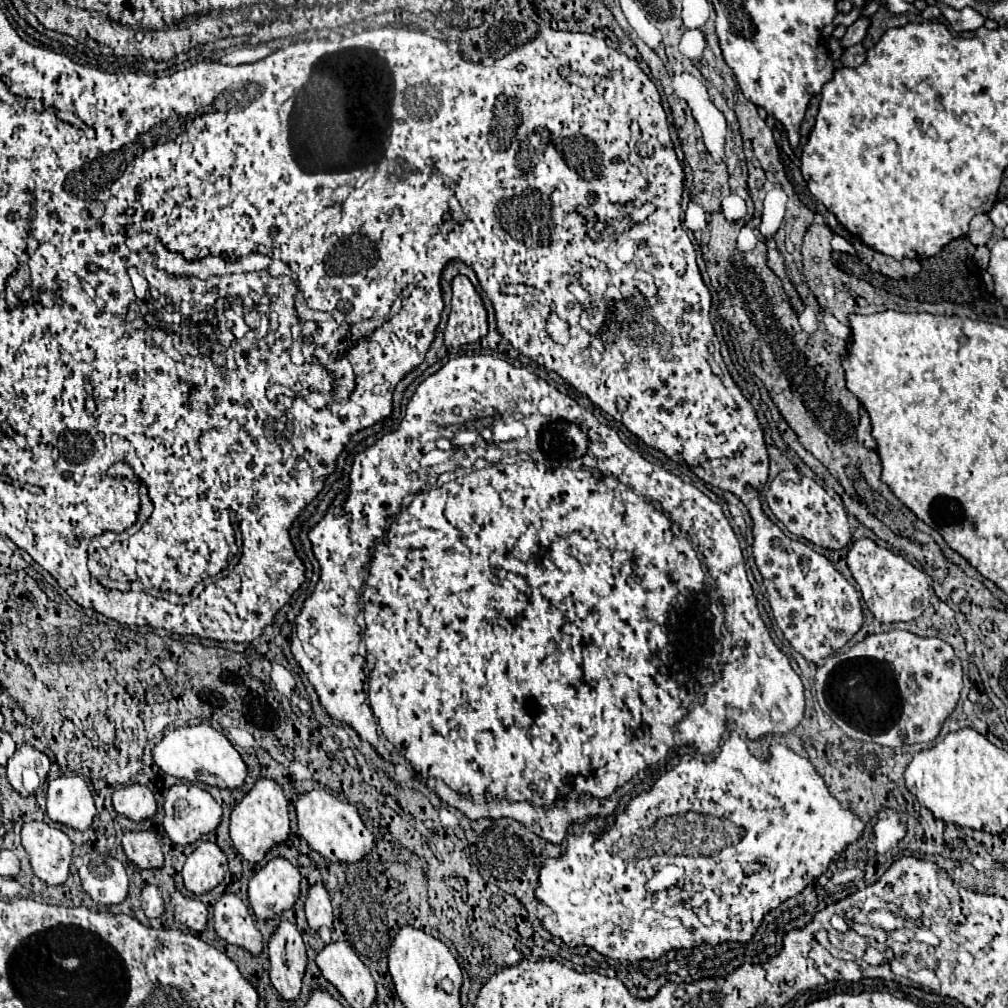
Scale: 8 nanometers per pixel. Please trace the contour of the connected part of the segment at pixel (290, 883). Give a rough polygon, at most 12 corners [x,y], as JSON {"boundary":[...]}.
{"boundary":[[268,861],[248,887],[258,921],[292,909],[300,871]]}

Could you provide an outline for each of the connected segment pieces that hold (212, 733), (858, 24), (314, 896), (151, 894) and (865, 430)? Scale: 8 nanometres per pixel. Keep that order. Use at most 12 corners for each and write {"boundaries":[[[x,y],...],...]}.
{"boundaries":[[[210,725],[170,731],[156,745],[164,773],[240,789],[248,769]],[[870,19],[856,21],[840,39],[842,49],[862,43]],[[322,883],[310,887],[306,921],[312,931],[332,927],[334,915]],[[146,885],[140,901],[148,919],[164,913],[160,889]],[[864,409],[856,429],[858,441],[866,449],[876,449],[870,435],[870,419]]]}

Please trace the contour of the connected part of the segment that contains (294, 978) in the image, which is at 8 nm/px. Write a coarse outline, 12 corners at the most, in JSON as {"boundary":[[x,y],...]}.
{"boundary":[[280,921],[268,943],[270,979],[280,997],[298,999],[306,945]]}

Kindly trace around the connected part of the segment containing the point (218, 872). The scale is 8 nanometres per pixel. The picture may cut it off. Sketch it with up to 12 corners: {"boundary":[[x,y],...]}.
{"boundary":[[204,841],[188,855],[184,887],[204,895],[224,881],[226,855]]}

